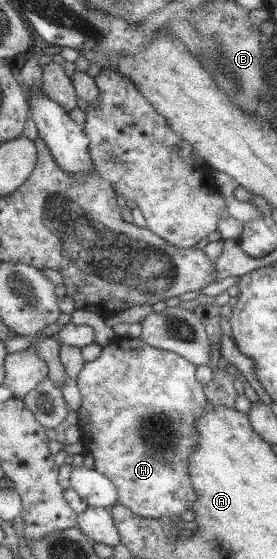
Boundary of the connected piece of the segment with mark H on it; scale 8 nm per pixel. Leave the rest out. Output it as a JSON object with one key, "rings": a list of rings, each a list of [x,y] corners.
{"rings":[[[138,337],[103,347],[100,356],[85,363],[77,376],[82,402],[76,412],[85,432],[82,447],[93,456],[94,469],[117,484],[119,502],[140,516],[182,516],[182,512],[193,510],[198,500],[189,474],[190,458],[201,447],[197,418],[209,406],[206,385],[197,379],[198,369],[186,357],[156,348]]]}

